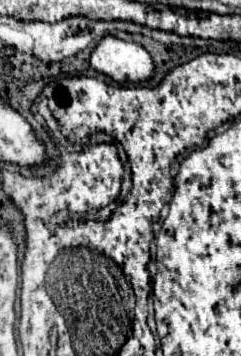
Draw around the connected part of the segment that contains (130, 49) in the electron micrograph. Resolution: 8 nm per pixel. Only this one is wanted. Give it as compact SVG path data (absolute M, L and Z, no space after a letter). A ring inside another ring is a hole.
M112 35L102 37L94 47L90 53L90 65L118 83L144 81L154 75L154 61L142 45L116 39Z

